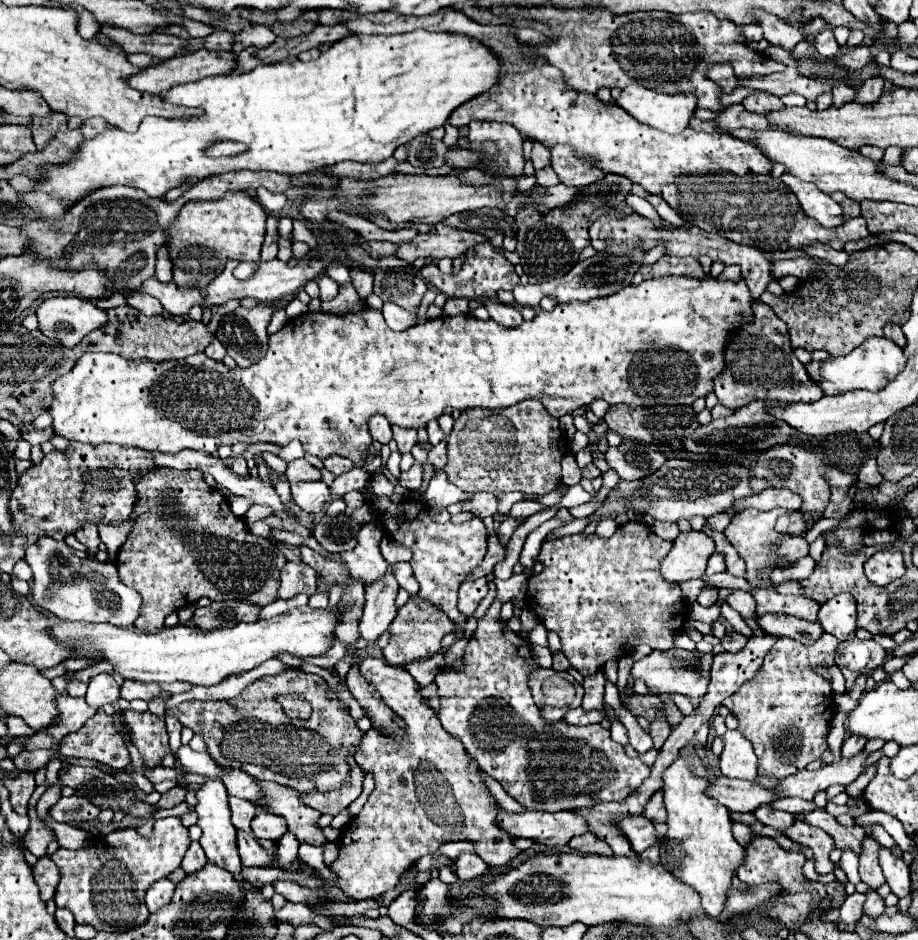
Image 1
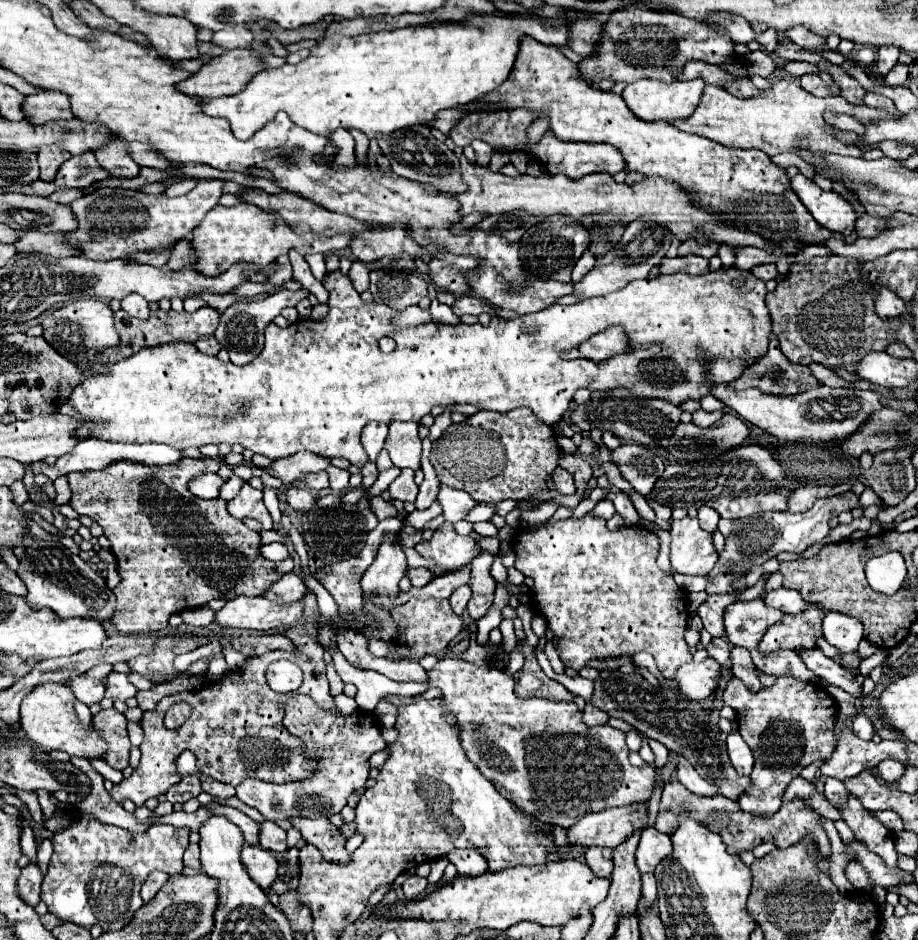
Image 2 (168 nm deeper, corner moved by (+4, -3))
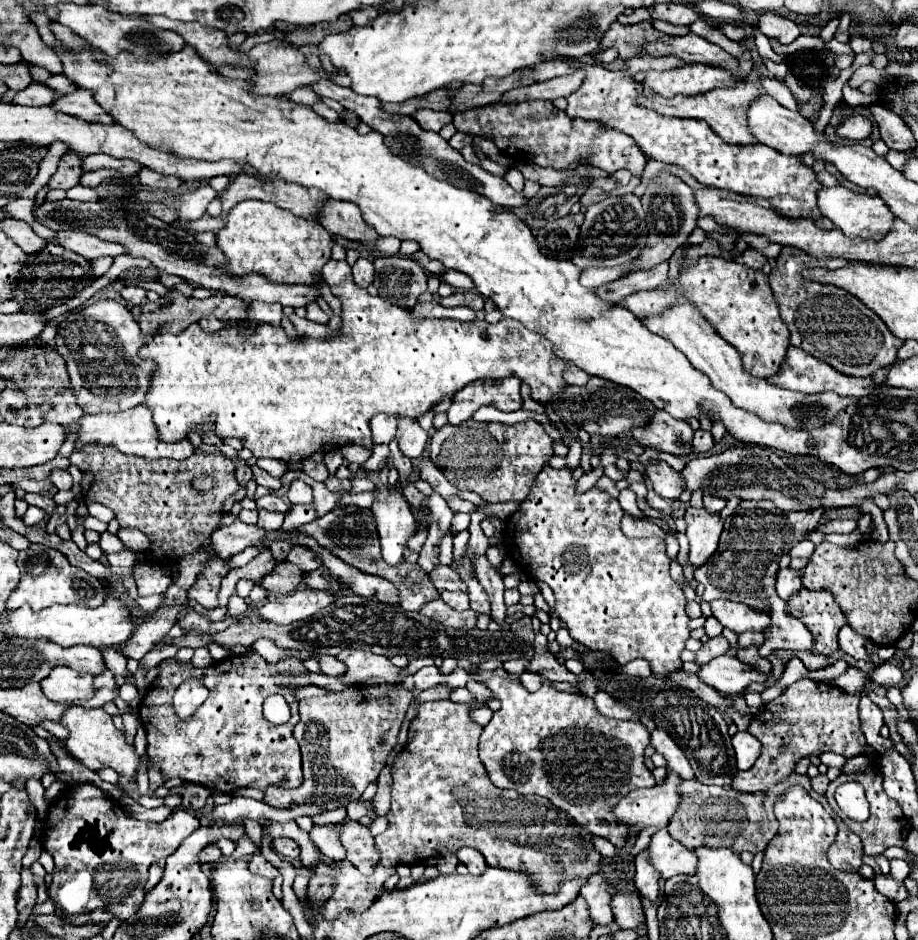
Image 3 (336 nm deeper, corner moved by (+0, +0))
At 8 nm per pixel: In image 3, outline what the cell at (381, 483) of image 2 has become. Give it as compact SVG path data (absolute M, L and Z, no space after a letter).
M356 493L356 495L344 495L340 501L338 501L338 505L348 505L348 503L352 503L352 505L360 505L360 507L372 507L372 503L374 503L374 493Z

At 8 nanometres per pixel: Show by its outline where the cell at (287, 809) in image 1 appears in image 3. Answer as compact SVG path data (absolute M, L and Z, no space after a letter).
M344 819L340 823L334 823L334 829L340 835L340 841L346 849L346 859L358 867L364 875L372 873L372 867L378 861L378 853L374 849L374 837L370 835L368 827Z

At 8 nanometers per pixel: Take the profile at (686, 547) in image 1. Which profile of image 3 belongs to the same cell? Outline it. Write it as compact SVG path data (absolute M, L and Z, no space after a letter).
M688 507L684 519L688 523L686 537L690 541L690 563L694 567L702 567L718 547L722 519L720 515L712 515L702 507L700 509Z

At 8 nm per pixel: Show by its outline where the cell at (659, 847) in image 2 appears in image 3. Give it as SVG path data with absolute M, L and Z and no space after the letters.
M658 829L652 835L652 841L648 845L648 859L662 879L670 879L678 873L696 871L696 855L692 853L692 849L672 839L666 829Z

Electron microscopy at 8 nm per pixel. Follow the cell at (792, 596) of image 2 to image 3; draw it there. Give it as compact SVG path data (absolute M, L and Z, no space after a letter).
M782 569L776 575L776 593L780 599L788 601L792 595L796 595L802 589L800 583L802 571L792 571L792 569Z

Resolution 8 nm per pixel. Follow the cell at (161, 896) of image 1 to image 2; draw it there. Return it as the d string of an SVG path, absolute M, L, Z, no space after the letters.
M150 872L148 880L142 884L142 900L144 902L150 902L156 892L162 888L162 884L168 880L168 874L166 872Z

